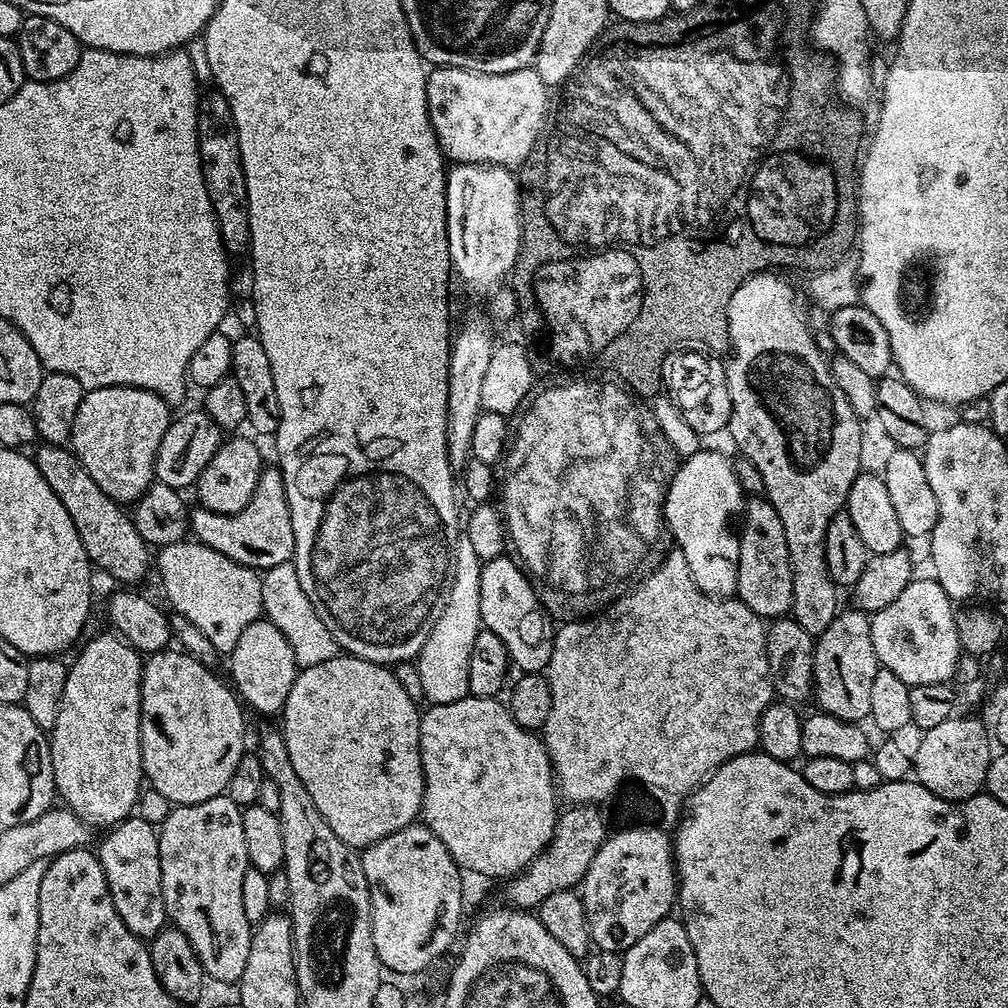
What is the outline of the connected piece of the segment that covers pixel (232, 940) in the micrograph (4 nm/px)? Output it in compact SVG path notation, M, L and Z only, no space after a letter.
M221 794L210 798L206 802L197 804L181 804L173 807L172 813L158 826L158 854L160 855L160 869L162 870L162 902L166 906L168 915L167 923L171 927L181 931L189 939L198 962L204 968L205 977L214 978L231 984L237 983L242 976L242 970L246 970L246 958L250 955L250 942L254 931L253 925L248 923L246 910L242 906L242 878L246 878L246 870L250 866L246 854L246 838L242 831L242 808L233 802L227 794Z

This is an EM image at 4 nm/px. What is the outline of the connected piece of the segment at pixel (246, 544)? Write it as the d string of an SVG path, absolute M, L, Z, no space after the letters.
M265 467L252 501L240 512L218 514L209 508L193 507L190 512L190 532L200 543L218 550L218 554L226 554L226 558L248 568L263 570L289 563L296 554L294 526L286 510L284 475L279 467Z

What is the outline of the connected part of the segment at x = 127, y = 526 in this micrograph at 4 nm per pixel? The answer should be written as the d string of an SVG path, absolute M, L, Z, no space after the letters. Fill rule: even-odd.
M41 443L39 447L40 449L34 452L38 470L42 474L42 478L46 478L50 490L54 490L54 494L58 494L58 502L62 502L62 506L66 506L66 514L70 514L70 522L74 522L74 530L78 530L78 538L82 538L82 546L86 550L88 559L99 571L101 568L106 575L121 580L124 583L121 585L135 585L132 583L142 579L147 574L148 568L150 572L150 546L142 538L142 534L138 534L131 515L114 498L110 498L110 494L105 494L98 487L98 482L94 482L94 478L90 478L90 474L86 474L86 466L82 466L82 462L78 462L71 447L45 443Z

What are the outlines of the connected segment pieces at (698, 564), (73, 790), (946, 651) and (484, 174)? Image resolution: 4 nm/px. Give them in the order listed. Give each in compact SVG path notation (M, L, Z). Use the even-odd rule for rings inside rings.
M699 450L677 467L664 496L664 523L675 547L690 566L690 578L707 596L732 598L738 586L740 537L732 529L732 515L746 503L733 461L720 452Z
M116 634L111 635L94 637L79 649L81 652L77 654L76 661L71 661L66 690L62 690L58 722L50 730L57 797L92 830L111 830L133 815L136 799L146 780L140 749L142 656L127 640Z
M914 578L894 602L871 615L872 645L879 665L910 686L949 683L962 655L956 616L954 601L935 578Z
M456 164L447 173L448 245L455 275L467 276L481 291L492 288L512 264L518 239L516 193L518 180L509 169L494 164Z

